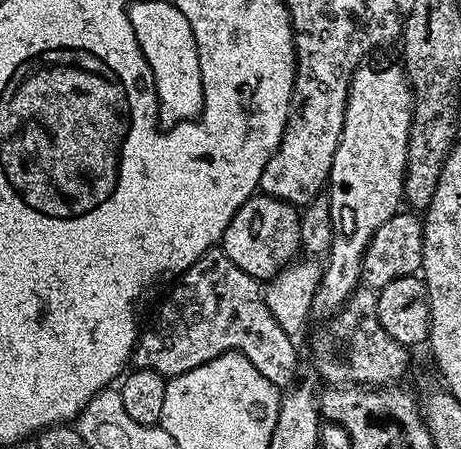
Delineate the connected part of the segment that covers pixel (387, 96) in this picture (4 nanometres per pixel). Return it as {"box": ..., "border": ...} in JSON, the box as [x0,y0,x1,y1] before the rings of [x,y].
{"box":[312,65,412,317],"border":[[[361,65],[352,74],[348,104],[338,149],[326,184],[332,218],[332,248],[312,302],[313,316],[331,317],[343,307],[361,282],[364,250],[384,222],[404,203],[404,174],[408,160],[408,134],[412,124],[412,87],[399,66]]]}

